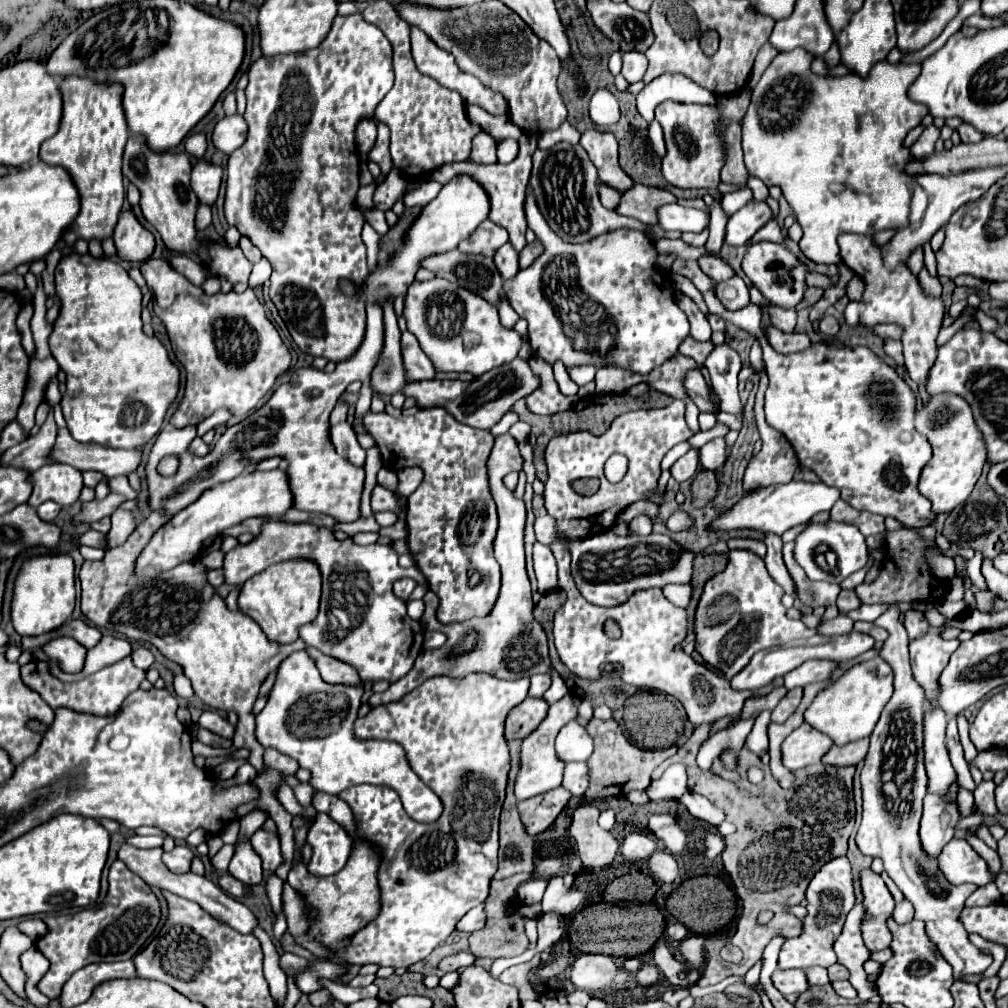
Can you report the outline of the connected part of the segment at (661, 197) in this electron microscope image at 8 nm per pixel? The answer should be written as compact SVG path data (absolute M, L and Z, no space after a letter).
M635 184L621 198L621 204L619 204L617 212L621 216L641 220L643 224L657 224L657 208L661 208L665 204L671 204L671 202L677 202L677 198L669 190Z

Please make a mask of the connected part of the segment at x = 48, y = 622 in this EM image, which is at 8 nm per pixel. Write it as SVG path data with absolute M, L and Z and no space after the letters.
M37 556L23 564L17 580L11 606L13 628L19 636L49 634L71 618L75 610L75 566L71 556Z

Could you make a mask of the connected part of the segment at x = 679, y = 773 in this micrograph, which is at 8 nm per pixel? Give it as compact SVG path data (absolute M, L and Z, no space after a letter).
M673 764L645 790L650 800L678 799L689 790L685 766Z

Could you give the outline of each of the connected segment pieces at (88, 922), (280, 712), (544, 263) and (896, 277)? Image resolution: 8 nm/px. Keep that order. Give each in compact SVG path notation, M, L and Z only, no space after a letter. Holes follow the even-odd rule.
M115 860L109 870L109 892L101 904L80 909L75 914L50 913L43 918L47 924L47 934L37 938L35 946L51 962L51 966L49 972L37 982L39 992L51 1000L59 1000L63 984L79 968L93 962L131 960L157 930L159 916L159 900L151 888L121 860Z
M305 650L293 652L287 656L279 670L277 680L271 690L271 696L267 700L267 706L257 714L257 740L265 748L277 748L279 752L295 758L301 768L307 768L311 772L311 786L327 792L327 794L339 794L345 788L351 788L355 784L379 784L393 788L405 806L405 812L421 822L433 822L437 816L441 816L441 800L435 796L433 790L429 790L419 776L409 766L407 754L401 744L393 740L361 740L355 736L353 724L357 720L359 708L361 708L361 696L363 696L363 684L347 686L347 684L329 684L321 678L315 662L309 658Z
M531 190L525 200L525 214L529 228L537 234L537 240L545 246L545 254L539 256L533 266L521 270L513 280L505 280L503 292L509 298L513 310L527 320L529 324L529 342L537 356L547 362L561 360L565 366L577 364L617 364L621 368L629 368L633 372L651 372L661 366L669 356L673 356L681 344L681 340L689 334L689 320L685 312L681 312L673 300L673 284L671 278L661 274L655 268L657 250L649 242L649 238L641 230L613 230L609 234L601 234L585 244L569 244L563 242L541 216ZM609 318L615 322L615 340L611 340L609 348L601 346L601 338L609 334Z
M841 234L837 238L841 248L843 262L865 282L861 302L865 308L861 310L859 322L863 326L875 324L897 324L903 328L903 354L909 376L917 384L925 384L925 376L937 358L937 334L941 330L941 322L945 318L945 304L941 298L931 298L923 292L917 276L909 270L907 262L901 262L895 270L887 272L883 268L883 248L873 242L871 236L859 234Z

